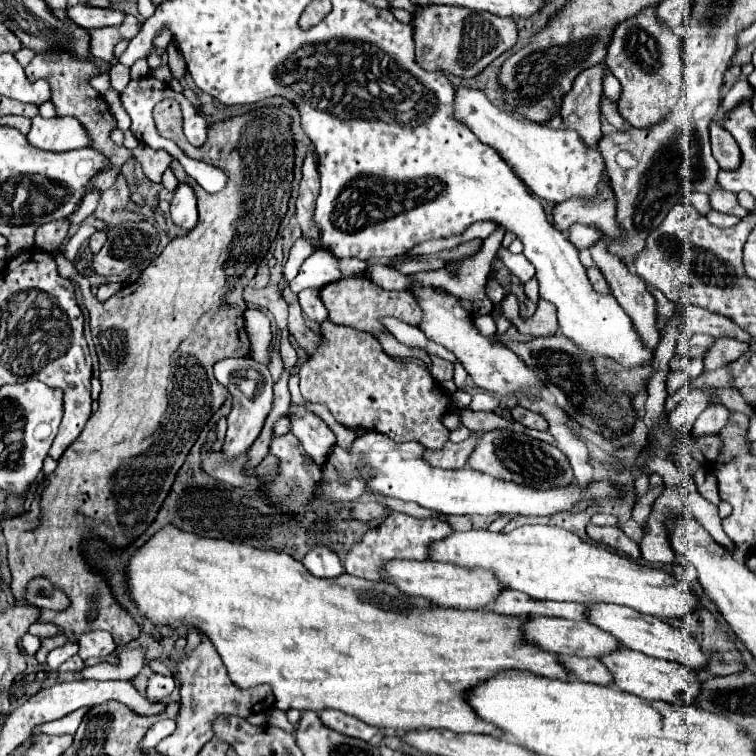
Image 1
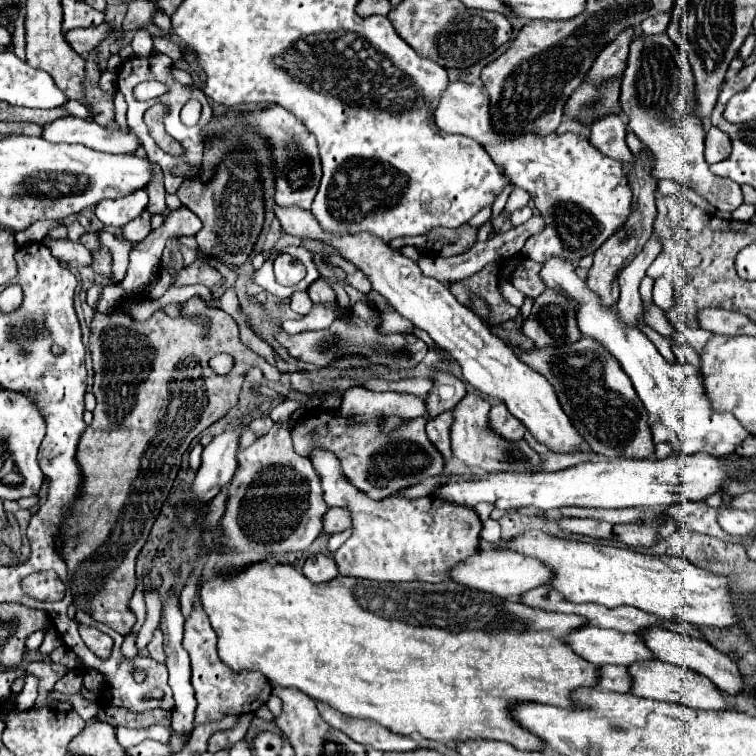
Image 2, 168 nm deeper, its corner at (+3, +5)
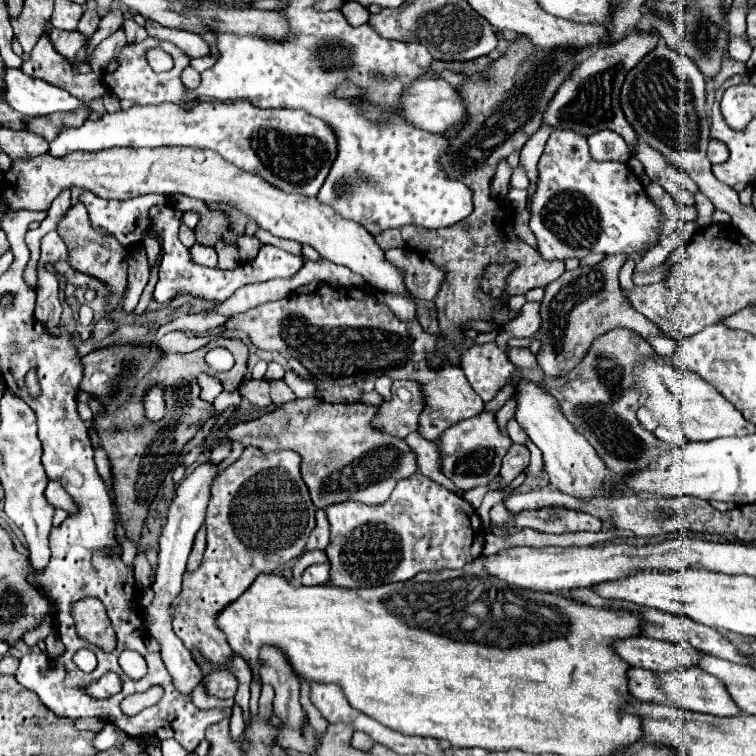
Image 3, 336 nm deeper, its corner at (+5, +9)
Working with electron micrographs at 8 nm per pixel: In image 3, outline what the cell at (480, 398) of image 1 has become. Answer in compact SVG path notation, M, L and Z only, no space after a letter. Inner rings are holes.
M418 431L410 433L410 435L406 437L406 441L408 441L408 445L414 449L414 453L418 455L420 473L426 475L426 477L430 477L432 481L444 485L446 489L458 493L458 489L452 485L452 481L450 481L446 475L442 475L442 457L440 457L438 445L436 445L434 441L426 441Z

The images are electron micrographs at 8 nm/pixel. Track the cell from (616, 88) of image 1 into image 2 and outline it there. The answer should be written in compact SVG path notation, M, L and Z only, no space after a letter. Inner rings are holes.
M610 115L610 117L596 121L590 131L590 143L602 155L606 155L622 165L634 165L634 157L626 145L624 117Z

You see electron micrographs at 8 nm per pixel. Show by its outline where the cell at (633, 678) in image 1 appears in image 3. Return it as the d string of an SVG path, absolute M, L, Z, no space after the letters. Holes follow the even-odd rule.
M700 667L672 671L672 673L656 673L656 677L660 681L658 685L666 697L666 703L670 703L674 707L682 707L688 711L698 711L698 713L710 713L710 715L718 715L718 717L730 717L730 715L740 713L740 709L728 695L724 683L720 679L708 675Z

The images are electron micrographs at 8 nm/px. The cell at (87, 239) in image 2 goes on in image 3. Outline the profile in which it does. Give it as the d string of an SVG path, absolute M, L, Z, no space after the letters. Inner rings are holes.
M76 203L64 217L64 221L58 225L58 233L60 237L66 241L68 249L70 249L70 257L68 261L72 263L72 267L76 271L82 271L86 275L92 275L104 283L110 285L114 297L110 299L110 307L114 307L120 297L124 295L124 287L126 287L126 257L128 257L128 251L116 241L114 235L98 229L92 225L92 221L88 219L88 211L82 203Z

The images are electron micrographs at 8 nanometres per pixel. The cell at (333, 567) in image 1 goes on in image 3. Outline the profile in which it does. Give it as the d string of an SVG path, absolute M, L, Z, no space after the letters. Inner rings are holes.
M316 563L310 565L302 573L302 585L320 585L330 579L330 563Z

